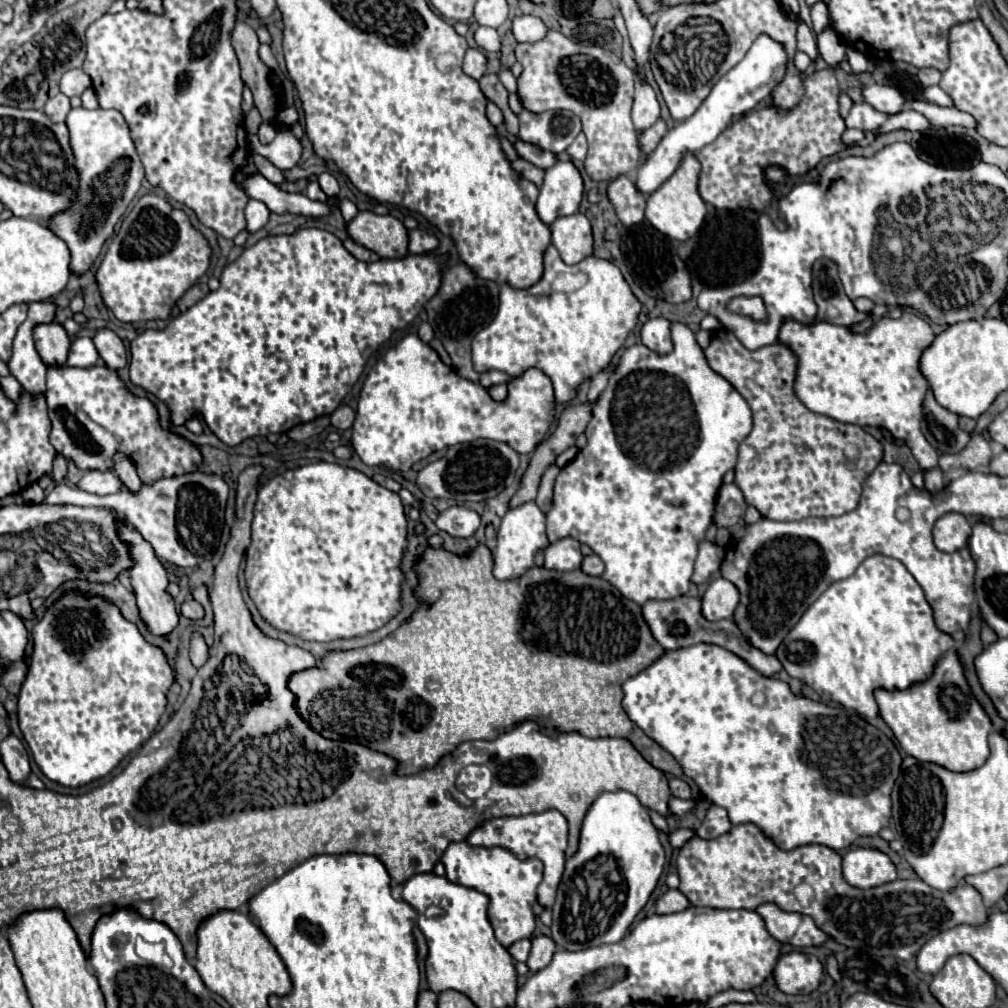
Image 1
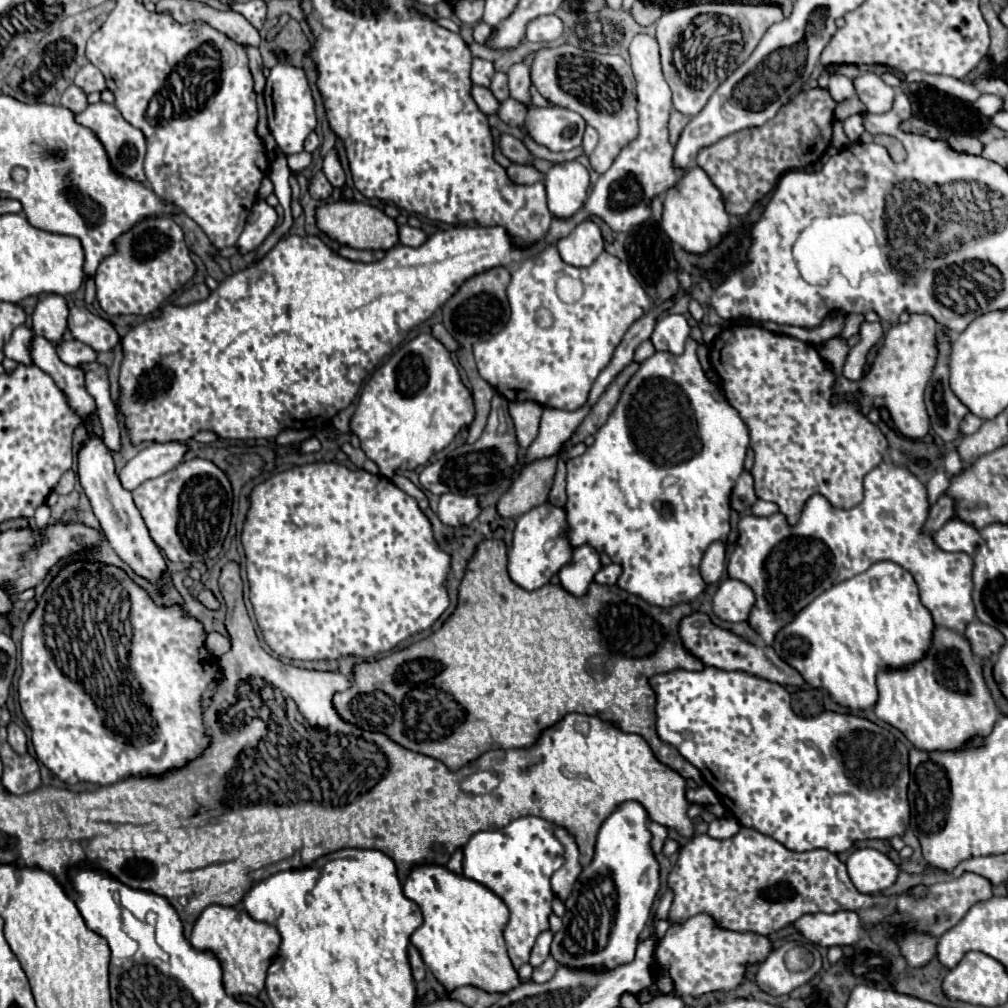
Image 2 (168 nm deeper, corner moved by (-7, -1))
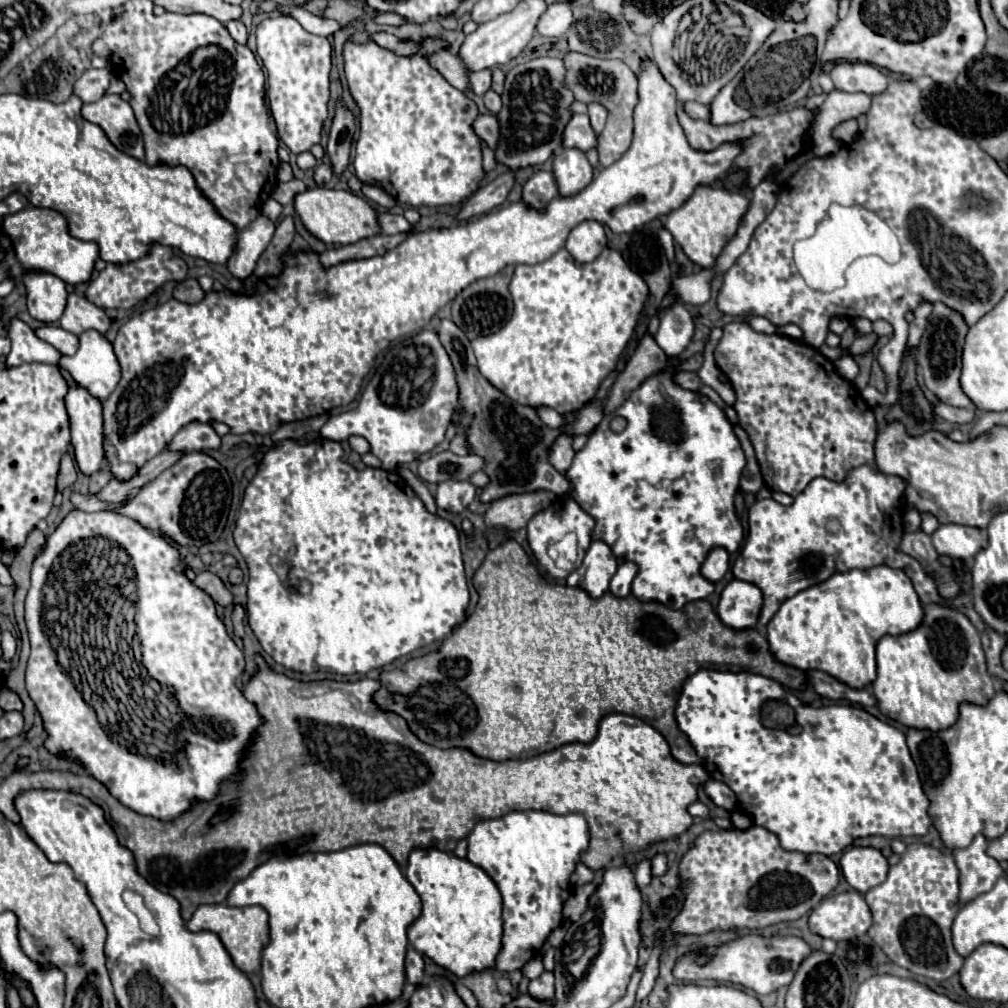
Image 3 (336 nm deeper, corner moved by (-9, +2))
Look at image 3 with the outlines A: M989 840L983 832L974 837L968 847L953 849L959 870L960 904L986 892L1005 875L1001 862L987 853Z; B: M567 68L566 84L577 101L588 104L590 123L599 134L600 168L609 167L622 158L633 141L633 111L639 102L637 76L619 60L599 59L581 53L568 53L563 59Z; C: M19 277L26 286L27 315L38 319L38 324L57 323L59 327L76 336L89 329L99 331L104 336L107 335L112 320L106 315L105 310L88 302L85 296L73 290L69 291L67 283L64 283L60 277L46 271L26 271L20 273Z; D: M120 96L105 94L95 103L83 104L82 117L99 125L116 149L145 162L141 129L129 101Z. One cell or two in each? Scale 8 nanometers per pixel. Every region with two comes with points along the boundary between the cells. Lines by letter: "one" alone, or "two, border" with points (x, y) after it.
A: one
B: two, border (588, 104), (593, 101), (600, 102), (607, 110), (604, 126), (598, 133)
C: two, border (69, 291), (63, 311), (56, 322)
D: one

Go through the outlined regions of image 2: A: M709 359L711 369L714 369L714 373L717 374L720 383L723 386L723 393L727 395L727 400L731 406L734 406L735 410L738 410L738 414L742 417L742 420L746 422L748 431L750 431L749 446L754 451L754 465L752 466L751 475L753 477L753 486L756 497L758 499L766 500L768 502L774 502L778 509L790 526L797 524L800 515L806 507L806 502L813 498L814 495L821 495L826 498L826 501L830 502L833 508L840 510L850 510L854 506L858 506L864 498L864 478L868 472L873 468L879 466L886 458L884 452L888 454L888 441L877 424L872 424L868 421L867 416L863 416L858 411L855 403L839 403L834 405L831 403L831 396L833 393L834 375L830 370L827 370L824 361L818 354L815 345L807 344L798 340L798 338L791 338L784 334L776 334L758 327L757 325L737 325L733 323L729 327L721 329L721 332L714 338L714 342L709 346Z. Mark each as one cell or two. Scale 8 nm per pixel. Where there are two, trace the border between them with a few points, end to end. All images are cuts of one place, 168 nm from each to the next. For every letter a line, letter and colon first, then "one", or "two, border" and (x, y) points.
A: one

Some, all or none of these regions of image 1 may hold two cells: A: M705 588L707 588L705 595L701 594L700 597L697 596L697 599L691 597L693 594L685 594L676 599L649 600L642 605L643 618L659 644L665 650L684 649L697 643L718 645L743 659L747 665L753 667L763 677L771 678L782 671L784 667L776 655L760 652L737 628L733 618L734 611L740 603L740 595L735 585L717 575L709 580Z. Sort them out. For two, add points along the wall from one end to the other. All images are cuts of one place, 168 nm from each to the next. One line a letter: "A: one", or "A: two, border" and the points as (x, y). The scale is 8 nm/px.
A: two, border (700, 596), (701, 613), (706, 618), (711, 621), (723, 618), (732, 619)

